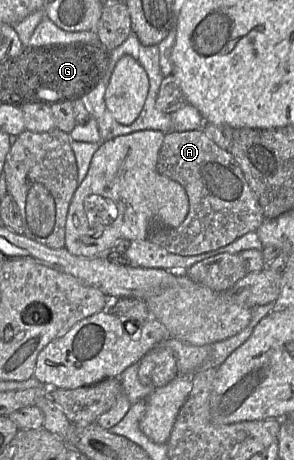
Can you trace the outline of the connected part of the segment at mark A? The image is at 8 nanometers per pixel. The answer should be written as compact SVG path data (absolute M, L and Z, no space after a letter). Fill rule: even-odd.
M202 129L166 133L156 166L160 174L185 189L189 200L188 214L177 228L157 228L150 232L149 240L166 251L181 256L200 255L225 247L249 232L255 232L265 221L262 208L232 154L217 146Z

